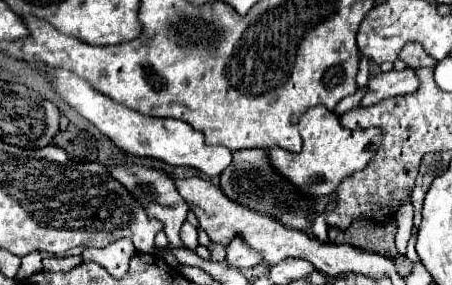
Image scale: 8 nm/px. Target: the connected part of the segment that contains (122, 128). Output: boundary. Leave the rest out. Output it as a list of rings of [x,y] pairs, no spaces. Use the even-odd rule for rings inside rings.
[[[48,70],[44,74],[56,88],[56,92],[62,96],[64,102],[68,102],[80,116],[84,116],[88,122],[92,122],[106,138],[110,138],[120,150],[126,154],[132,154],[136,158],[154,158],[170,166],[188,166],[196,168],[208,176],[218,176],[226,166],[232,162],[232,152],[224,146],[208,146],[200,132],[196,132],[192,126],[188,126],[182,120],[172,118],[154,118],[144,116],[128,106],[122,106],[108,96],[94,90],[86,80],[78,78],[76,74],[70,74],[66,70]]]

